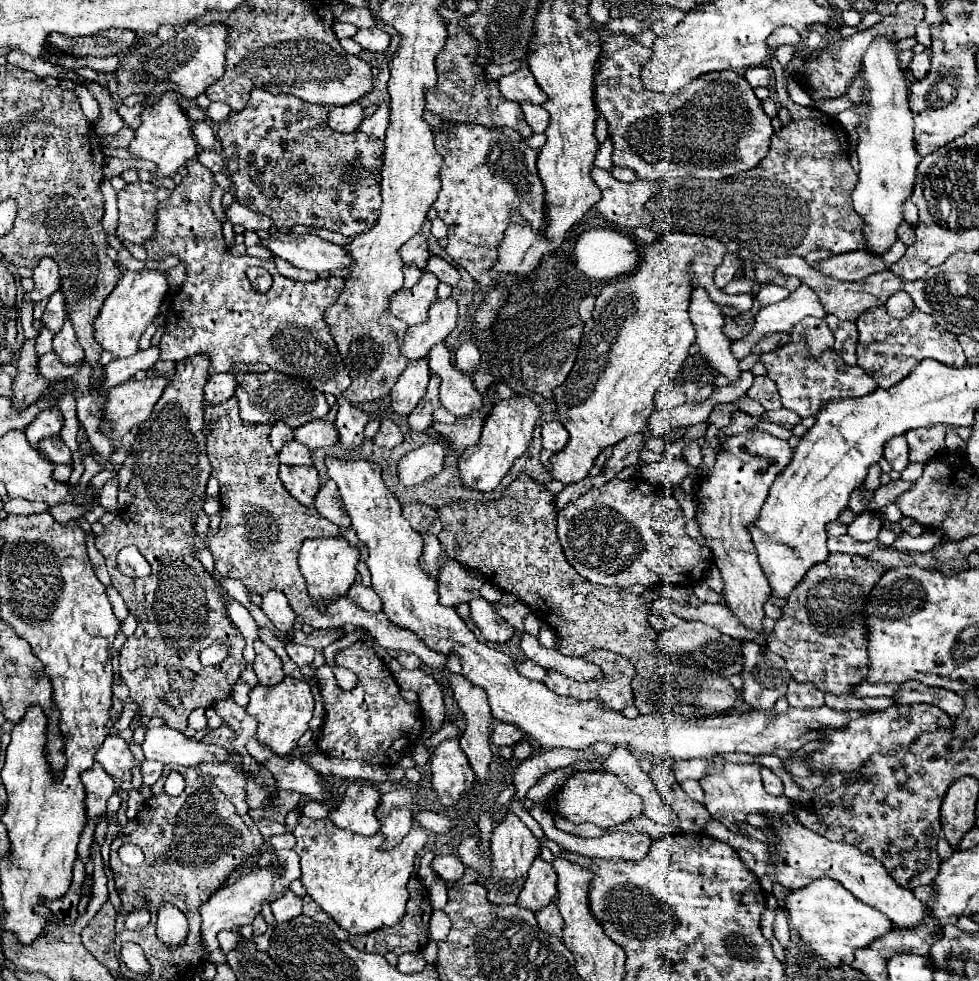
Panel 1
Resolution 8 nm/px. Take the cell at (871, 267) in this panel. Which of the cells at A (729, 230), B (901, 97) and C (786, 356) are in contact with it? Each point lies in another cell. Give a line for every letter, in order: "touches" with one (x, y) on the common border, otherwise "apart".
A: touches (848, 251)
B: touches (873, 254)
C: apart

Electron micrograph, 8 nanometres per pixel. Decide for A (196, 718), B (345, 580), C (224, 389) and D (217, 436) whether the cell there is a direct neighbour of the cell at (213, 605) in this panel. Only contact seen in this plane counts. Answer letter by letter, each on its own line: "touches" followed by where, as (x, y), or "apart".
A: touches (191, 712)
B: apart
C: touches (202, 393)
D: touches (207, 456)

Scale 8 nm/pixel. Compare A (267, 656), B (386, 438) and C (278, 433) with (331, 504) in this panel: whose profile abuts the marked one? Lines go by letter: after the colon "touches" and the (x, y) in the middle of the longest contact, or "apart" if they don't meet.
A: apart
B: apart
C: apart

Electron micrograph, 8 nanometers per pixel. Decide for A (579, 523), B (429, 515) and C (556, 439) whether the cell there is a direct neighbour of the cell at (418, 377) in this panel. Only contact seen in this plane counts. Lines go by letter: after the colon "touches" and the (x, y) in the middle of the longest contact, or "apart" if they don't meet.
A: apart
B: apart
C: apart

